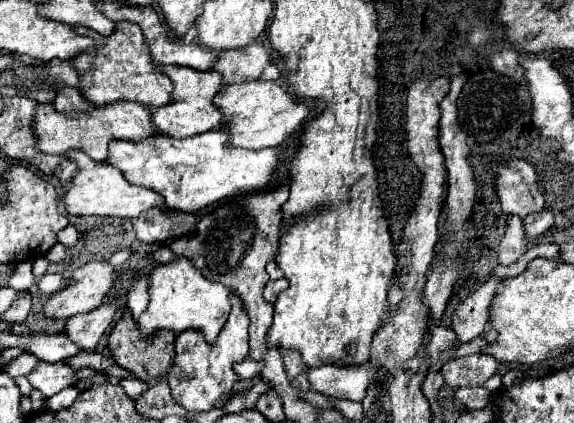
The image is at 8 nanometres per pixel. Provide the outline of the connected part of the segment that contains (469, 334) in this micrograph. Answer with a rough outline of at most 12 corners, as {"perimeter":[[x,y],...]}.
{"perimeter":[[494,276],[456,310],[452,330],[470,342],[486,328],[504,278]]}

